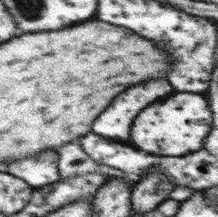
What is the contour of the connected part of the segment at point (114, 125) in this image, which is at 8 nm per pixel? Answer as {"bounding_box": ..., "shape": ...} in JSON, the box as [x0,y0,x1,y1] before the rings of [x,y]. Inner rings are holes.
{"bounding_box":[92,79,172,141],"shape":[[[148,79],[144,83],[138,83],[136,87],[130,87],[124,93],[120,93],[108,105],[108,109],[100,113],[96,123],[92,123],[92,131],[108,139],[124,141],[130,137],[130,127],[132,127],[134,117],[148,103],[168,93],[172,93],[172,85],[166,79]]]}

